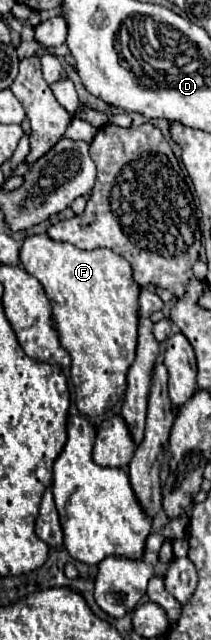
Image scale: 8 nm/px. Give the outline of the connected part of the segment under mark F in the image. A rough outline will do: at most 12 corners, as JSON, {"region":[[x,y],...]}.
{"region":[[31,235],[77,409],[107,413],[135,359],[139,285],[111,249]]}

